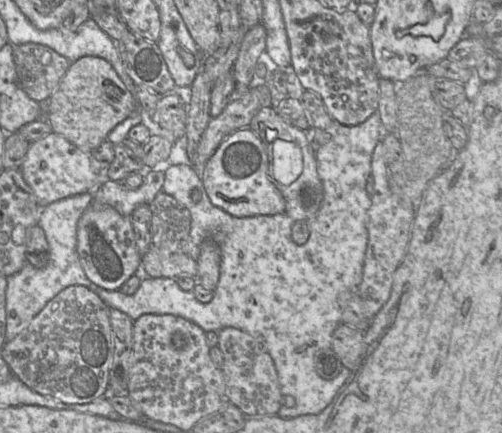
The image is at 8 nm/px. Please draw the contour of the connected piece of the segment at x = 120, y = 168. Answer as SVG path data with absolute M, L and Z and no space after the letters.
M129 137L120 143L114 144L115 158L106 171L106 177L113 181L122 181L135 172L148 172L152 167L146 167L143 162L143 146Z

